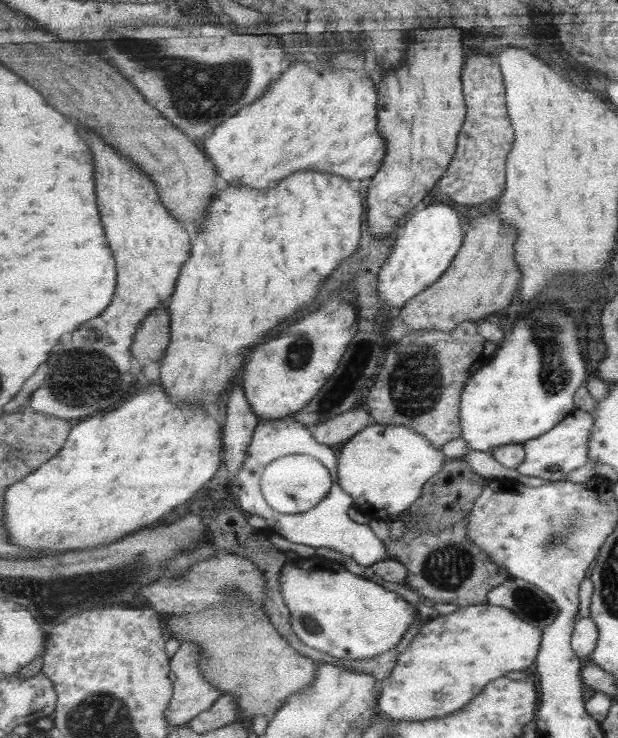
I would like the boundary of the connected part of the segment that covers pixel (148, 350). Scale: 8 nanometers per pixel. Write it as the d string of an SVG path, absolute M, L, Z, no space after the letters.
M167 305L156 308L140 326L134 338L132 346L132 355L142 366L151 361L161 362L166 355L168 346L171 344L172 337L172 318Z

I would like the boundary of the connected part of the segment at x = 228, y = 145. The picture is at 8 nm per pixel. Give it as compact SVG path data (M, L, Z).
M357 46L356 48L343 49L337 55L329 55L327 59L322 61L327 62L326 66L333 66L333 70L329 68L325 72L325 66L323 66L323 70L319 70L321 66L315 66L315 70L309 70L309 68L313 68L310 64L306 64L300 58L294 61L289 70L284 72L277 79L277 82L271 84L271 90L265 96L257 99L253 104L242 108L234 117L225 119L225 122L220 124L213 131L213 134L204 140L204 151L210 160L214 162L217 173L226 180L228 185L250 186L252 189L267 191L270 188L275 188L280 183L280 180L286 179L295 172L306 172L306 170L338 174L339 176L345 176L355 184L360 180L365 180L365 178L373 178L379 172L379 169L384 165L387 141L386 137L382 136L382 132L379 132L378 129L378 86L373 78L365 74L365 48Z

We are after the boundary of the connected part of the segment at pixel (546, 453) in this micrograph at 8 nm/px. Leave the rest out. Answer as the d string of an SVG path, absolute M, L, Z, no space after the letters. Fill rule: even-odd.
M573 409L567 413L551 430L522 443L525 458L516 468L521 476L536 476L543 480L563 481L566 474L588 462L587 437L592 427L592 418L588 412Z

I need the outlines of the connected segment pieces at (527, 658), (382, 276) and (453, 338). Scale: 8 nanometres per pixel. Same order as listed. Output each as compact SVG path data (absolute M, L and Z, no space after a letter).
M490 604L460 607L447 616L438 615L422 624L411 646L400 654L389 678L379 683L378 709L393 720L431 720L449 716L467 706L485 684L504 676L505 672L532 669L541 641L541 631L531 623L521 622L510 609Z
M444 203L430 204L416 210L400 227L400 237L393 254L379 273L379 298L385 303L384 312L390 308L403 310L415 295L438 282L454 262L466 238L461 218Z
M465 321L451 334L442 330L415 330L391 348L381 374L367 397L367 409L374 423L403 424L422 433L438 448L463 437L462 394L467 379L494 356L496 345L477 331L477 323Z

